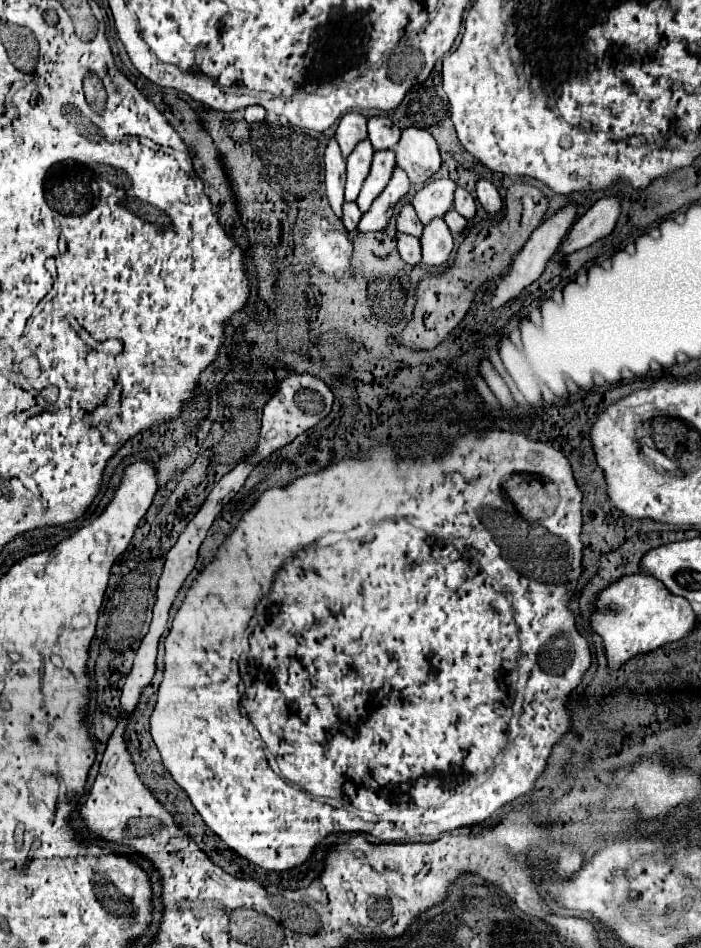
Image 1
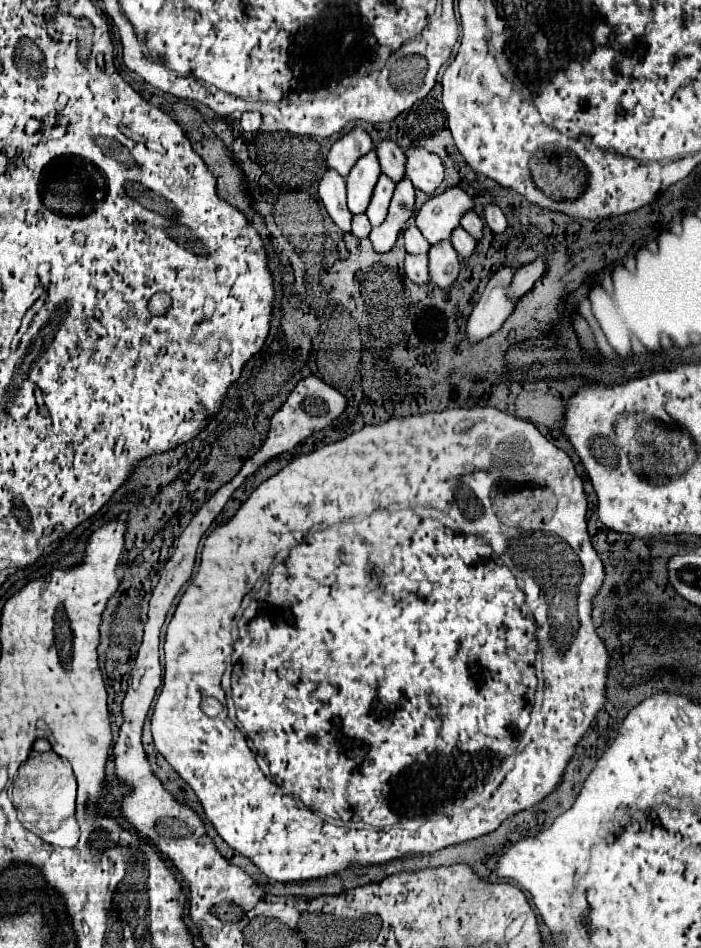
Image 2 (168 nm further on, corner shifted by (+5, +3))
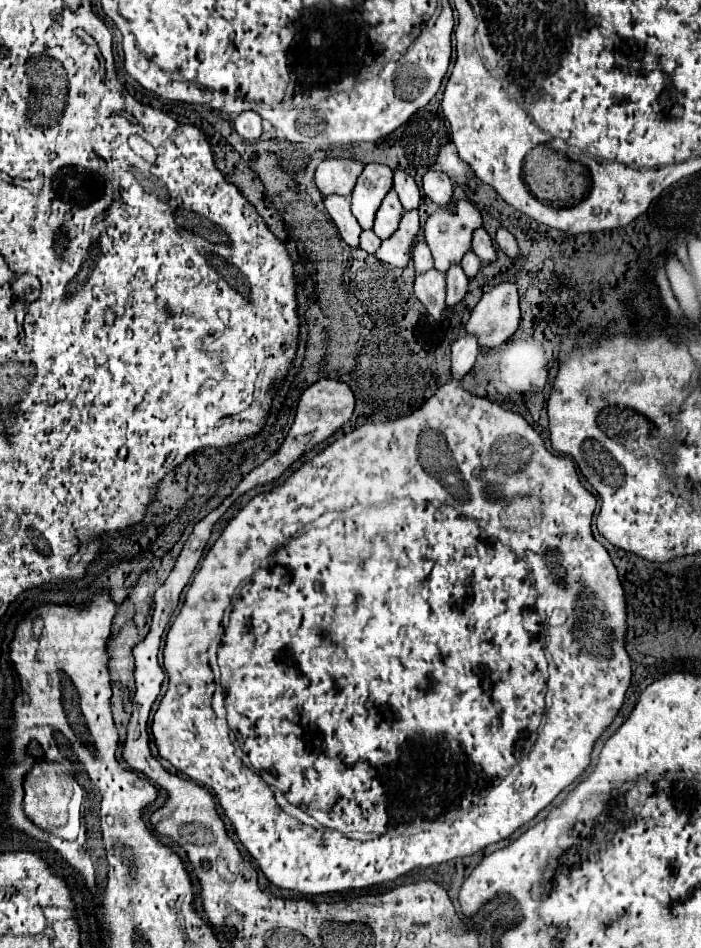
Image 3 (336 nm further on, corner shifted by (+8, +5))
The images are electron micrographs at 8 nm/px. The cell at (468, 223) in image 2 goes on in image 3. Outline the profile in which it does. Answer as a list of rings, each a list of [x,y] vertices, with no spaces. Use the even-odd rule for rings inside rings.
[[[478,228],[478,230],[474,232],[472,250],[474,250],[474,254],[476,254],[484,264],[496,262],[496,248],[494,248],[492,238],[488,236],[488,232],[486,232],[484,228]]]

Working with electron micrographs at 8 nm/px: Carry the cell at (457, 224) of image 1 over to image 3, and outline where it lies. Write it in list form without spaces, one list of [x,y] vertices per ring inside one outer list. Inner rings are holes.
[[[474,252],[466,254],[466,258],[462,258],[462,270],[466,272],[466,276],[468,276],[470,280],[478,276],[480,266],[482,266],[482,262],[480,262],[480,258],[478,258]]]

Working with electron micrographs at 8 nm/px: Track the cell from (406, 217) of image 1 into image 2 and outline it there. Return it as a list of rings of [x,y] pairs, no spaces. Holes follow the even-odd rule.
[[[407,226],[403,230],[403,242],[405,242],[405,250],[413,254],[425,254],[429,250],[429,242],[425,240],[425,236],[421,236],[417,226]]]

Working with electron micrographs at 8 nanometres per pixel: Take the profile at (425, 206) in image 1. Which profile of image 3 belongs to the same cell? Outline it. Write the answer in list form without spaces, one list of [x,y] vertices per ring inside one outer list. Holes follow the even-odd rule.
[[[456,200],[454,210],[442,210],[440,208],[438,212],[428,216],[426,226],[424,226],[424,236],[426,236],[426,244],[432,250],[438,272],[446,274],[452,264],[460,264],[462,256],[470,250],[474,230],[478,230],[480,226],[482,226],[482,216],[480,216],[478,208],[466,200]]]

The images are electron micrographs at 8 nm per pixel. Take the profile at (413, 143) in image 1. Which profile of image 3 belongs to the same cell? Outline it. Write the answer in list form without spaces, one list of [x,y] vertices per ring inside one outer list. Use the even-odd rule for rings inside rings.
[[[428,172],[422,180],[422,188],[426,192],[426,196],[436,202],[438,206],[444,206],[444,208],[450,208],[454,202],[452,194],[454,194],[454,186],[452,186],[452,180],[442,174],[442,172]]]

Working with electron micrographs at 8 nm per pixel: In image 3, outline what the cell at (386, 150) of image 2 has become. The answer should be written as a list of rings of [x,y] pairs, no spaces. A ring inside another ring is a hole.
[[[402,170],[394,172],[394,190],[398,192],[404,210],[414,210],[414,208],[420,206],[420,200],[422,200],[420,188],[414,182],[414,178],[408,176],[406,172],[402,172]]]

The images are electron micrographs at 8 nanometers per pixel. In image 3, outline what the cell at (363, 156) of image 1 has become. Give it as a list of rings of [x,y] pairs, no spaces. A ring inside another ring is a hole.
[[[370,164],[360,174],[354,194],[350,196],[352,214],[356,216],[362,230],[372,230],[374,216],[384,200],[384,196],[392,190],[394,172],[382,164]]]

